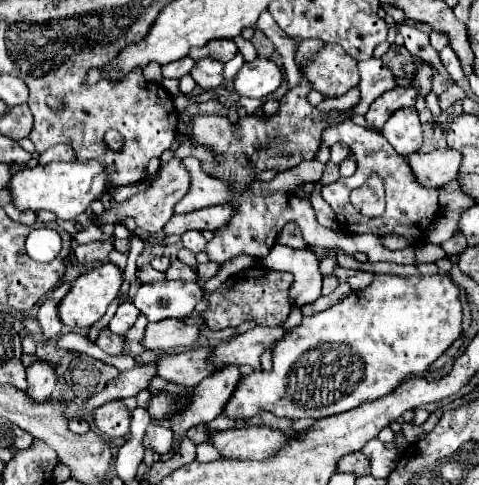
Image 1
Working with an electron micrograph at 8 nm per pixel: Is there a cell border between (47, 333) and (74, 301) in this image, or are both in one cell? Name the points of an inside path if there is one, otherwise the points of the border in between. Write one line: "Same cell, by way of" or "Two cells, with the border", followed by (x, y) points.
Two cells, with the border (66, 329), (58, 317), (58, 307), (59, 302), (70, 290), (71, 283)

